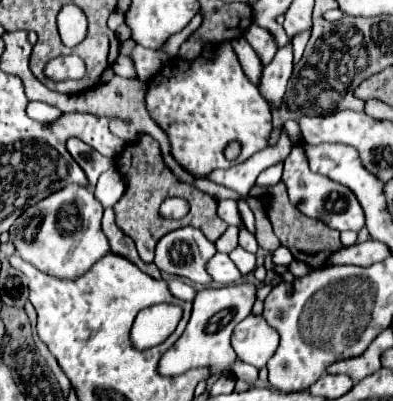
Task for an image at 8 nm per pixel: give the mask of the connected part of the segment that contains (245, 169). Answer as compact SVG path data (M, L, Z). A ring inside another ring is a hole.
M283 129L275 147L265 147L263 151L255 153L253 157L249 157L241 165L235 165L235 167L229 167L229 169L215 169L213 173L207 175L207 179L213 179L219 185L229 185L233 191L247 195L249 189L255 185L257 175L263 169L271 167L273 163L283 161L289 151L291 151L291 139L287 137L287 133Z

